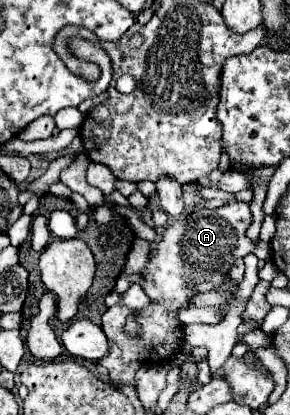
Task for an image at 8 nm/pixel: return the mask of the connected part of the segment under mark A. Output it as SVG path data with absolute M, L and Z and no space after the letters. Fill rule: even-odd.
M230 202L216 210L202 208L198 212L192 212L184 220L174 220L164 230L154 258L150 258L150 262L142 270L144 292L156 302L156 306L140 310L138 322L142 324L142 340L128 338L124 334L124 322L132 312L130 308L116 304L116 306L108 308L102 316L102 330L108 338L112 338L122 348L124 362L140 360L140 358L146 358L148 362L164 362L166 358L174 356L182 346L180 344L182 342L182 324L178 322L178 316L176 316L178 308L186 308L188 300L198 292L216 290L224 282L224 278L236 258L256 252L256 256L260 260L270 260L269 243L259 241L255 245L246 236L246 230L250 224L252 224L250 204L248 202Z

